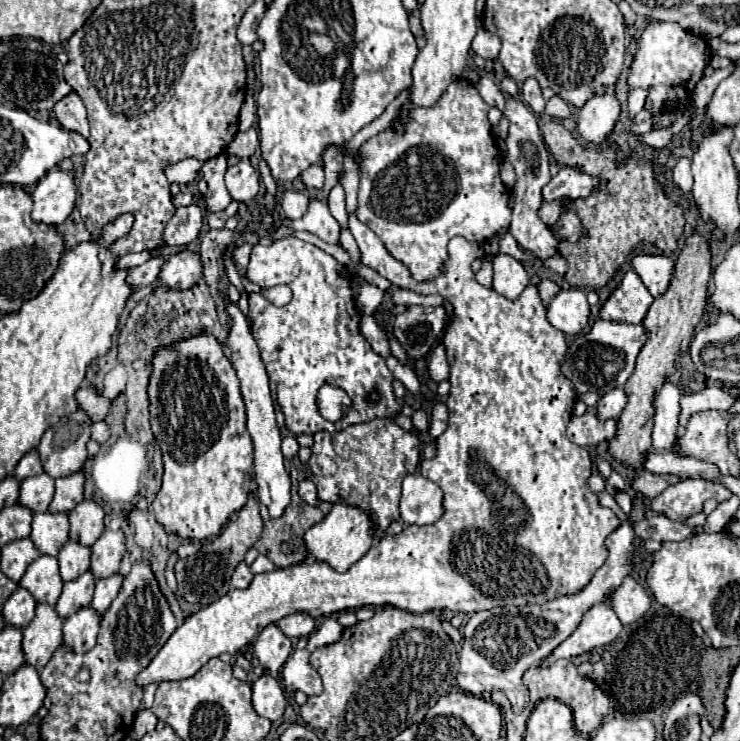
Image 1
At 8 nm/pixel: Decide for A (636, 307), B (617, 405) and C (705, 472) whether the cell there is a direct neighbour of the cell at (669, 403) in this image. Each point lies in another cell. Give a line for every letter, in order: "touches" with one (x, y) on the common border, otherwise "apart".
A: apart
B: apart
C: touches (661, 450)

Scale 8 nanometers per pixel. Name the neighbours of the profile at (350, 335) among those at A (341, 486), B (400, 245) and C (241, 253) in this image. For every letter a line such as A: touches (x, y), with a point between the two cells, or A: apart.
A: touches (353, 424)
B: apart
C: touches (247, 266)

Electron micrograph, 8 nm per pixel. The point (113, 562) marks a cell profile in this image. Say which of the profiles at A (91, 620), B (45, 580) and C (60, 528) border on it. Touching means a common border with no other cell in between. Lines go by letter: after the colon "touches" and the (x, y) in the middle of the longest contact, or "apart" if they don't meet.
A: apart
B: apart
C: apart

